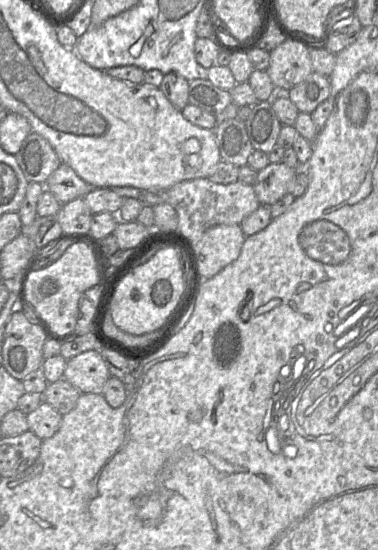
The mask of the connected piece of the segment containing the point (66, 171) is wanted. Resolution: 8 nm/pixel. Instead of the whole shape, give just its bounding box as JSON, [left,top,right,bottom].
[44,163,97,204]

